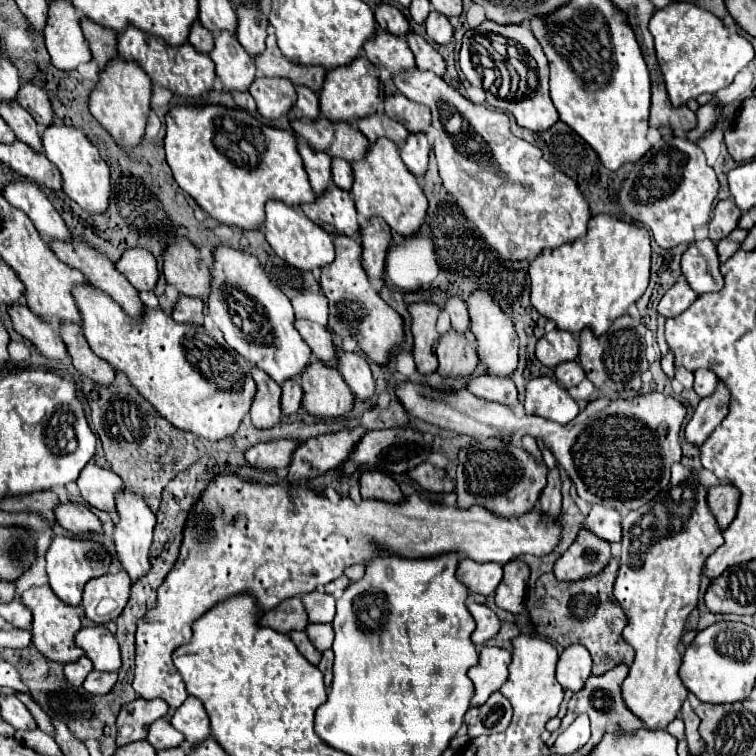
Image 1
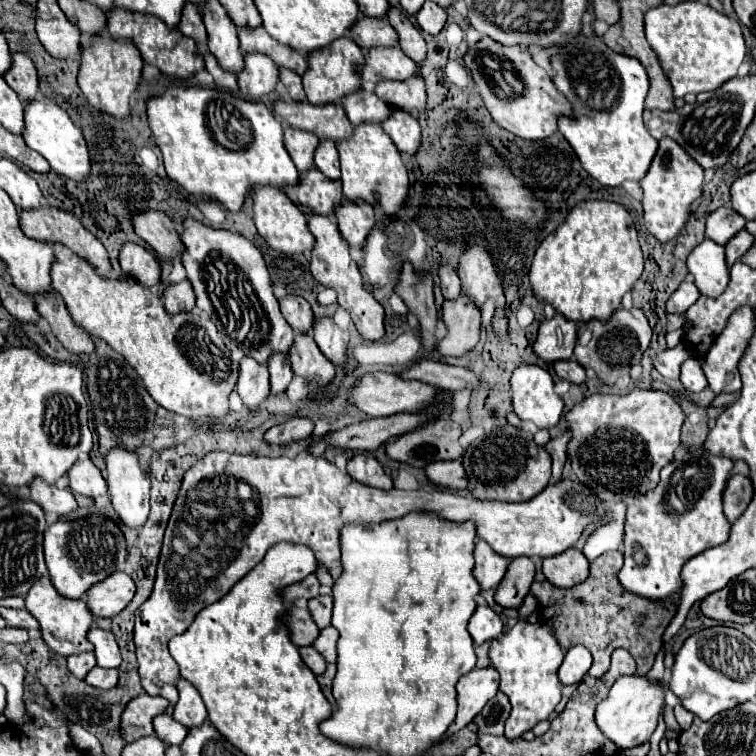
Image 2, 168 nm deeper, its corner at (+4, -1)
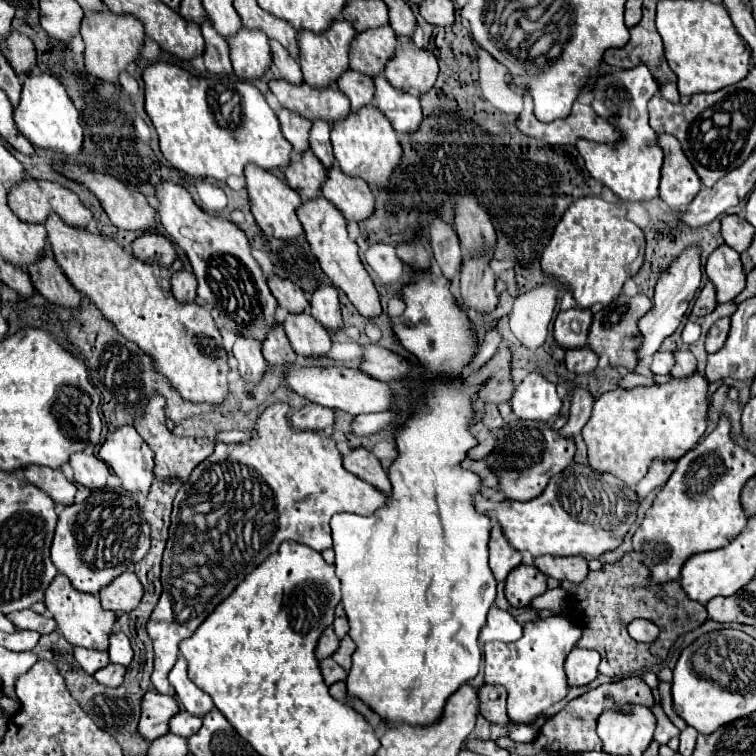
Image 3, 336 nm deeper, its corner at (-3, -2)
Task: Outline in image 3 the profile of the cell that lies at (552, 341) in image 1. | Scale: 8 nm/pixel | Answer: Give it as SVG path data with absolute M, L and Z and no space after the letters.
M578 307L560 311L554 321L556 343L562 349L582 349L586 345L590 321L592 321L592 311L580 311Z

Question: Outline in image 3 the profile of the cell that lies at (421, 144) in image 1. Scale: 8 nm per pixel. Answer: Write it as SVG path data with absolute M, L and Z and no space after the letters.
M380 75L380 79L374 79L376 83L376 107L386 115L386 119L392 123L392 127L398 133L416 133L422 123L422 109L420 99L410 93L402 93L392 89L392 85Z

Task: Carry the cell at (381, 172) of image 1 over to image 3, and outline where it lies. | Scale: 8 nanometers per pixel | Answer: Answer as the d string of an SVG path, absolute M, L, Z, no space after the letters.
M368 105L364 111L348 115L346 119L334 123L332 147L334 157L346 175L364 179L366 183L372 183L380 189L386 189L390 185L394 169L402 163L402 147L398 143L398 135L392 129L392 125L384 119L384 115L376 111L374 105Z

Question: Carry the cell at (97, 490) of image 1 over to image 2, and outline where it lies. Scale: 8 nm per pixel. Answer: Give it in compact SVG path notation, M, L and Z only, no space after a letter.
M89 458L77 460L69 468L69 478L71 478L71 490L75 490L83 496L97 498L107 492L107 484L101 476L101 470Z

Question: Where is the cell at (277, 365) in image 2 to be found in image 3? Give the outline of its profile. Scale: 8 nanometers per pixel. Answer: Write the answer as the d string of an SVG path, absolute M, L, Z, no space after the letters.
M276 327L276 331L272 331L272 335L262 343L262 355L272 367L286 367L296 361L296 353L292 351L282 327Z

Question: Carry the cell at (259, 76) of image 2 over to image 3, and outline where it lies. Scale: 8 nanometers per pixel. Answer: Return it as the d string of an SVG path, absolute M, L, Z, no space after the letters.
M242 31L226 39L230 45L232 67L238 79L260 79L272 65L272 51L268 37L262 31Z

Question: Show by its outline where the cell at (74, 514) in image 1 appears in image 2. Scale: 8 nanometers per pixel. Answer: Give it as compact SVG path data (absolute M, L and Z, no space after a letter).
M37 478L37 482L33 482L29 490L31 490L31 500L37 502L45 512L55 512L59 516L65 516L77 508L77 502L69 490L59 490L57 486L49 486L47 482L41 482L41 478Z

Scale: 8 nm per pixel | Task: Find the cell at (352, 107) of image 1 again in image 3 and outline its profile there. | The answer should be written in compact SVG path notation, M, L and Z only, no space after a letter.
M344 19L340 23L336 23L336 27L332 27L332 31L328 31L328 35L322 35L320 39L316 39L316 35L298 35L300 67L304 73L304 81L312 89L334 87L336 81L340 79L340 75L350 69L350 43L354 41L354 37L356 37L354 27Z

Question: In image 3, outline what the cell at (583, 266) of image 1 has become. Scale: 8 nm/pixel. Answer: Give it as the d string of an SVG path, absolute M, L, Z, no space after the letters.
M582 197L564 211L542 253L540 267L544 275L562 281L572 291L576 307L606 307L620 295L624 281L634 277L644 265L644 249L644 231L628 219L624 206L600 197Z

